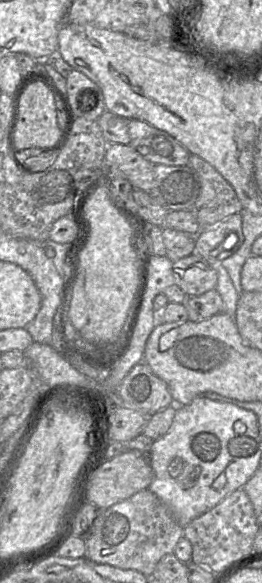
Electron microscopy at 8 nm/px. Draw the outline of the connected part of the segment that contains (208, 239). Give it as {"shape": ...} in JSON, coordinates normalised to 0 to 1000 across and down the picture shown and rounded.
{"shape":[[[920,365],[889,367],[748,401],[744,436],[844,449],[901,434],[931,415]]]}

